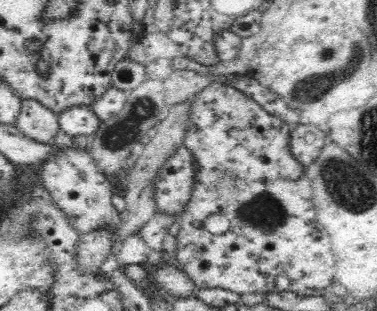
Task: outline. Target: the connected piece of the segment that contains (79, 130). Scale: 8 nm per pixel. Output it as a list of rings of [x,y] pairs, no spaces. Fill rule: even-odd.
[[[84,105],[65,109],[57,115],[60,129],[83,142],[89,141],[101,125],[97,115]]]

